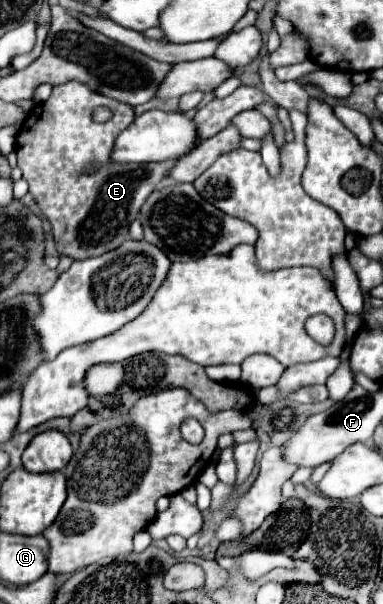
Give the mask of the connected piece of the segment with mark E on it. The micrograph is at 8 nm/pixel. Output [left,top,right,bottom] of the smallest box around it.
[17,81,175,259]

